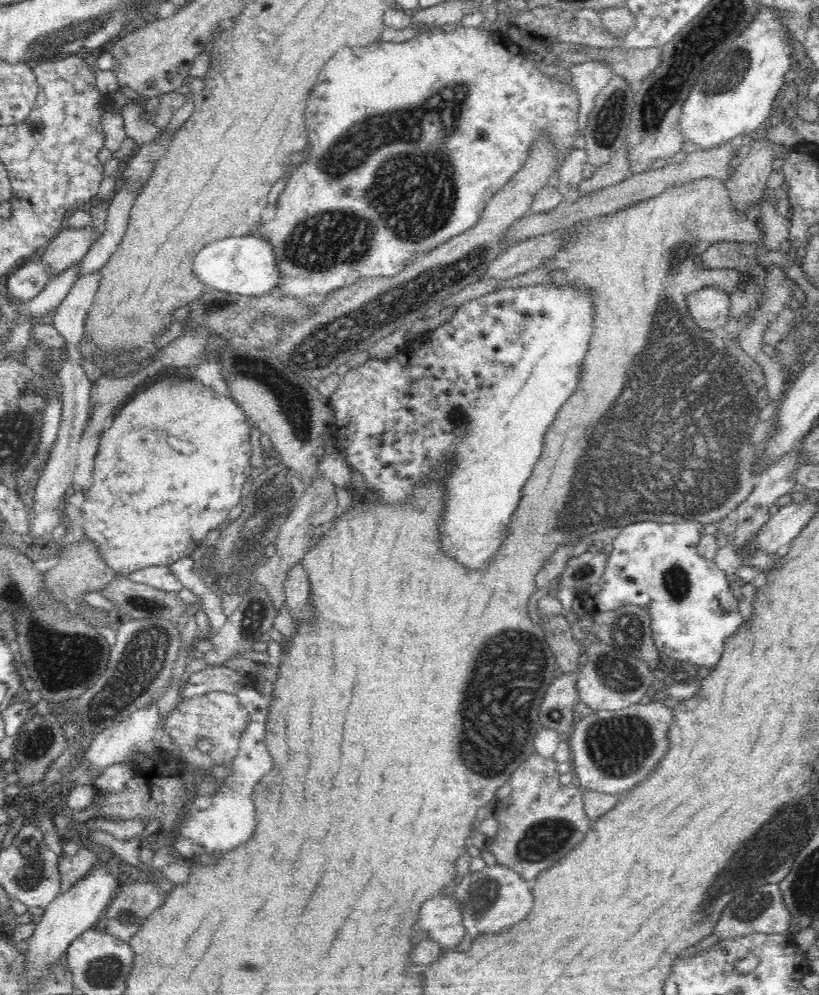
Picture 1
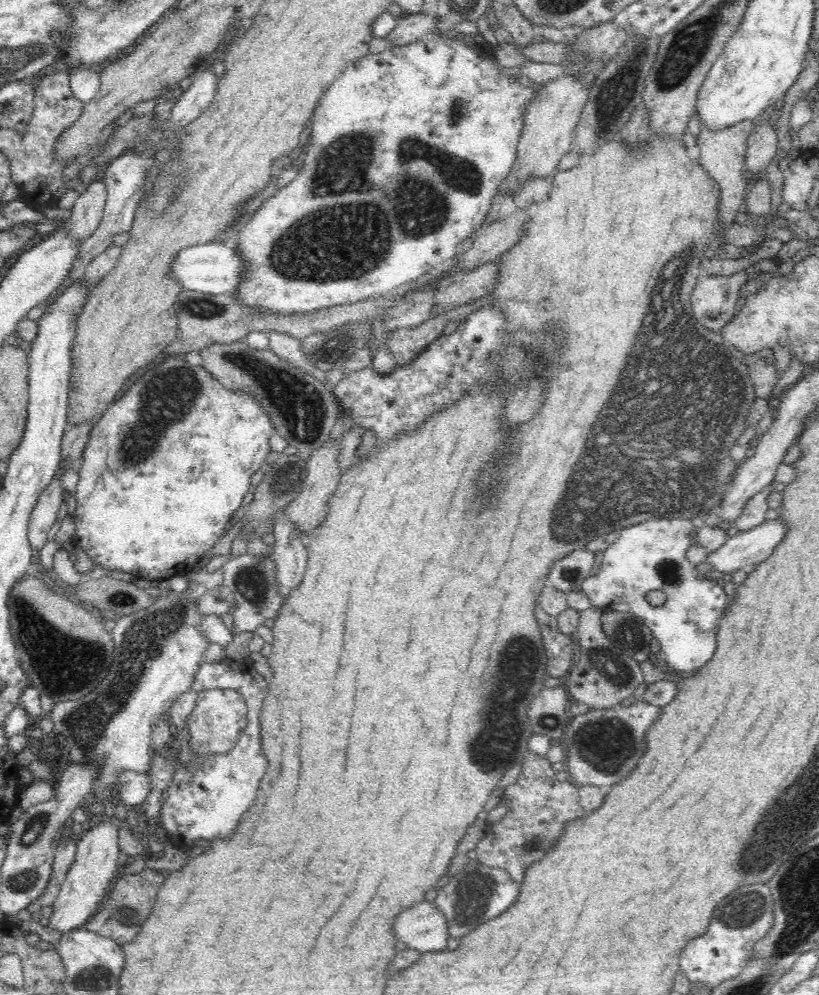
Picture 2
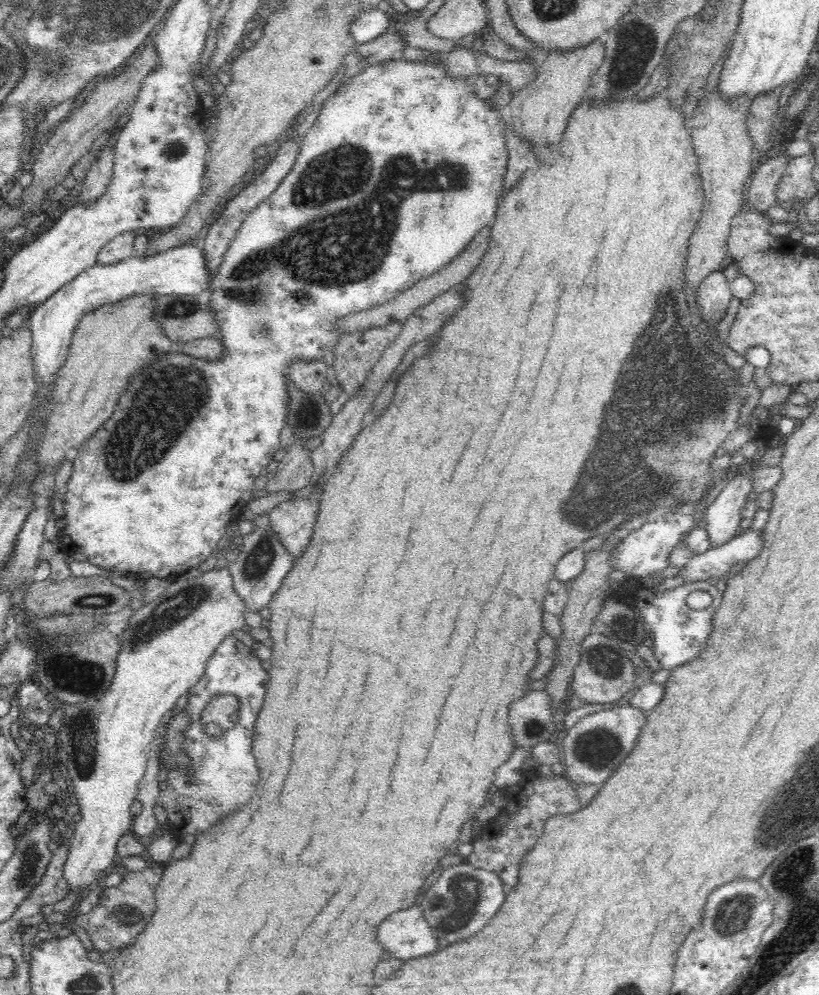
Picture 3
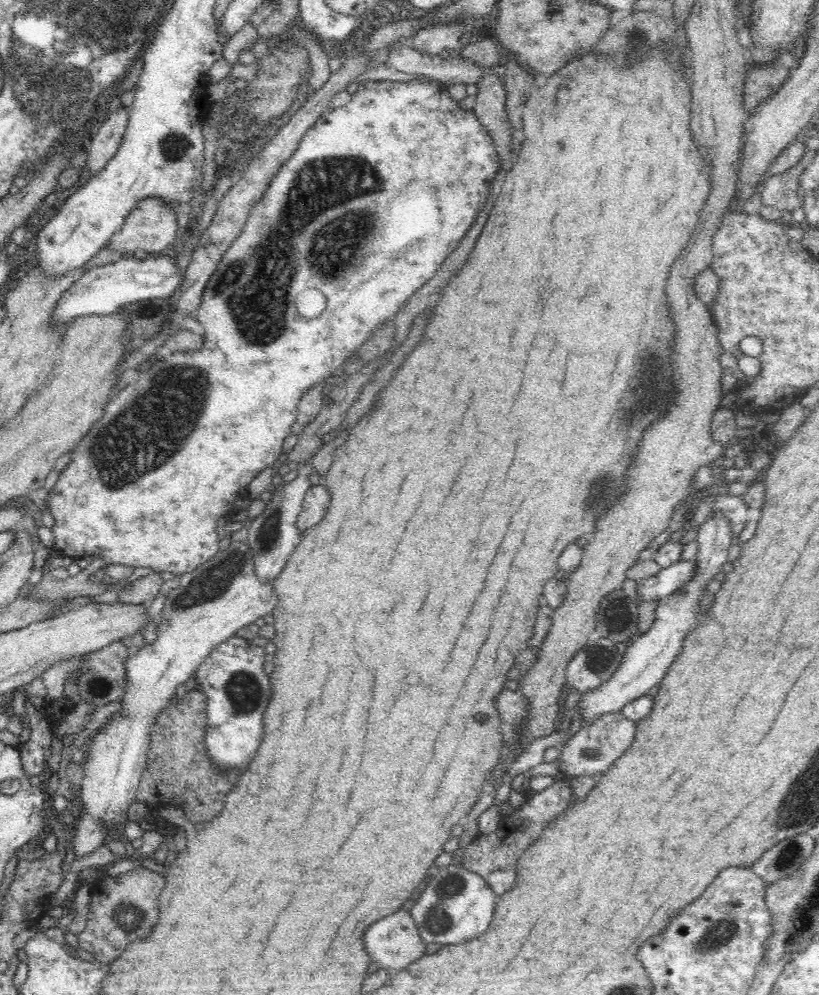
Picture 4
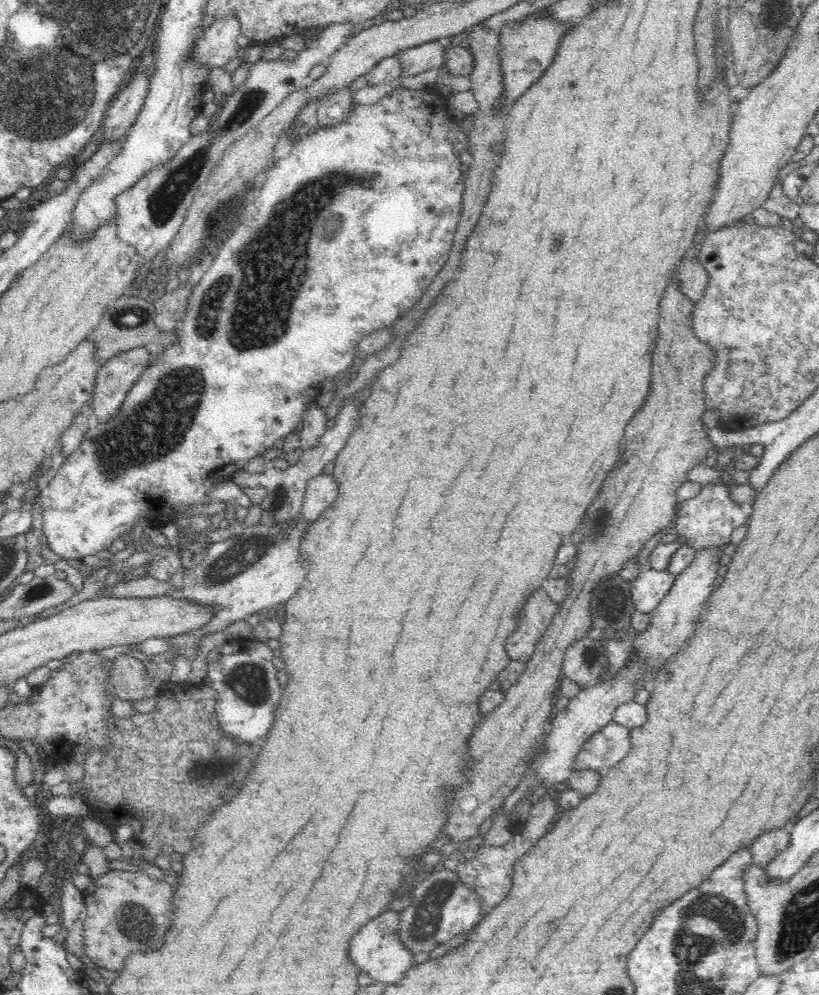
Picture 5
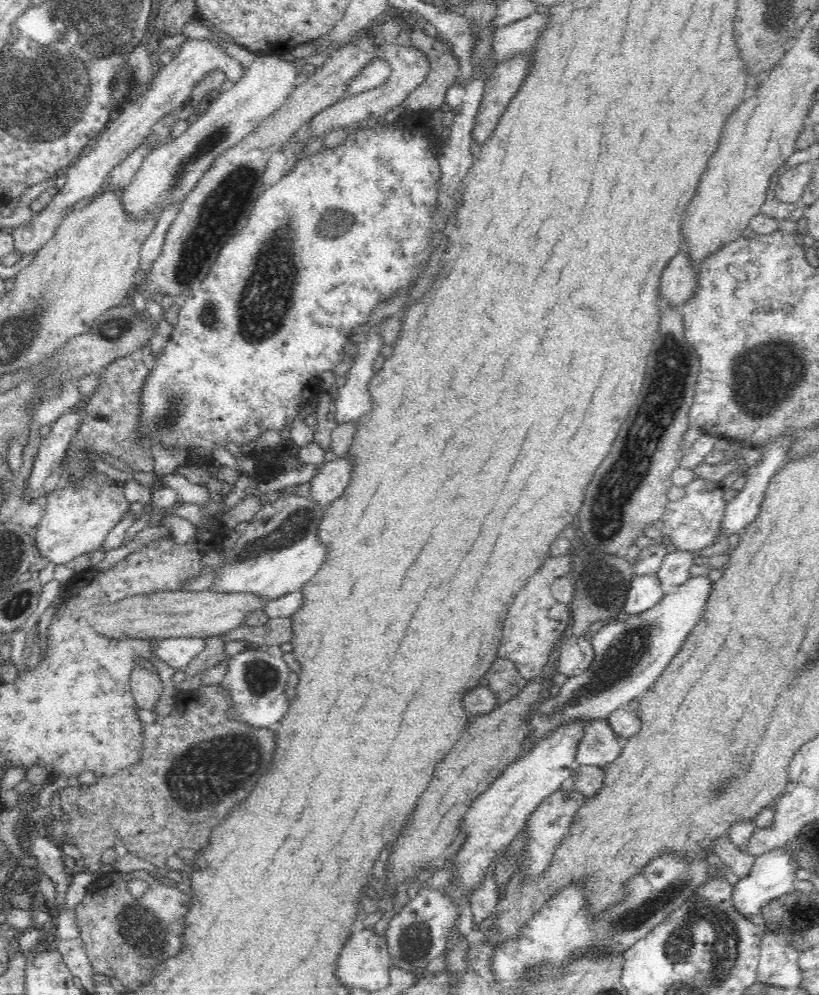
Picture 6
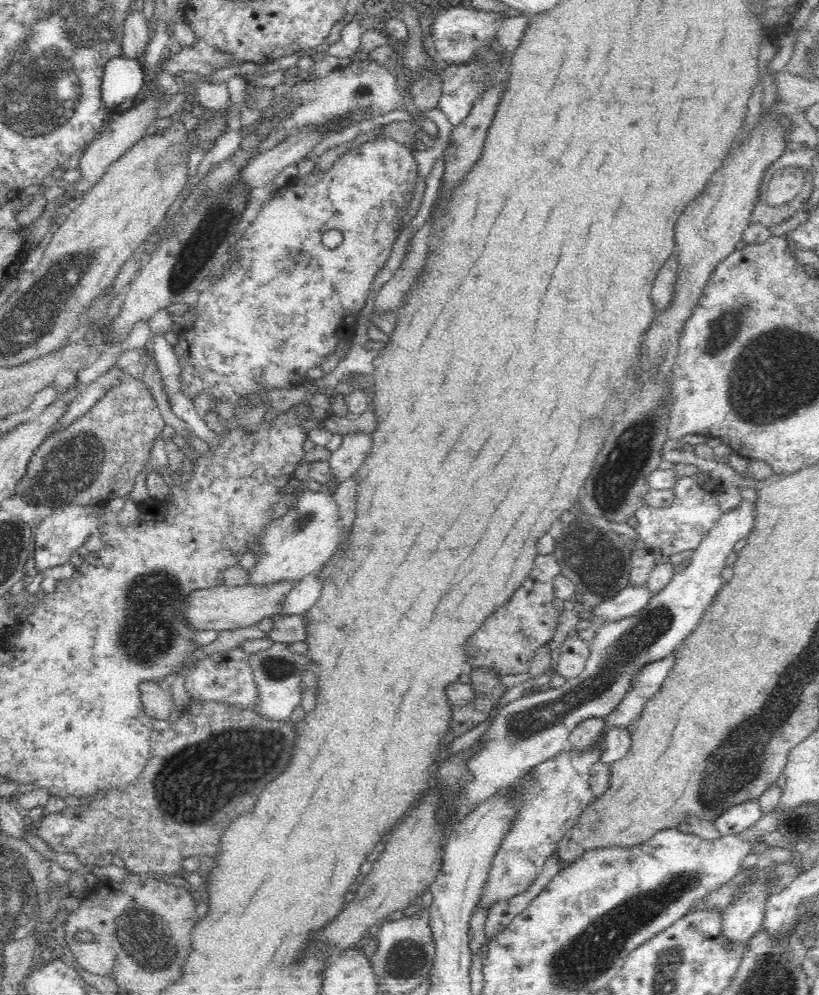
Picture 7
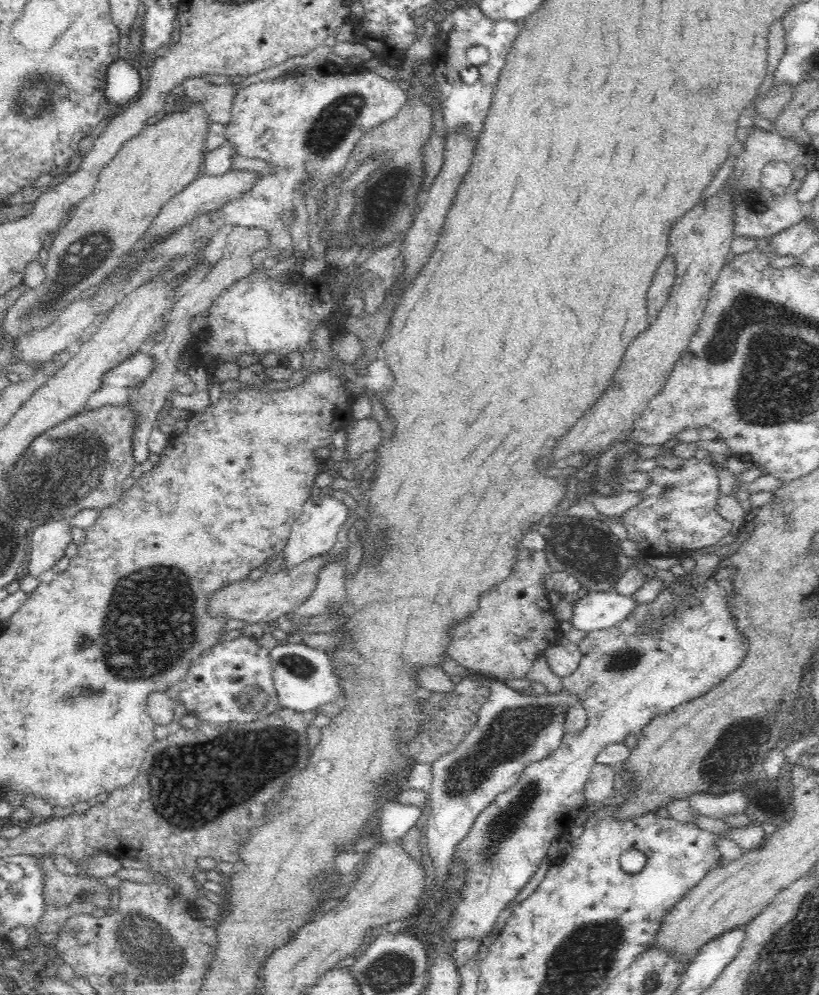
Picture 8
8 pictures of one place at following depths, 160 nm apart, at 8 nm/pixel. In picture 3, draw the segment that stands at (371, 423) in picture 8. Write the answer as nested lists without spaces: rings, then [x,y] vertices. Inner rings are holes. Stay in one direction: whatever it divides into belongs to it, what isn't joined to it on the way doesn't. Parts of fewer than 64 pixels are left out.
[[[317,496],[290,499],[280,502],[268,512],[270,527],[292,555],[292,562],[302,556],[307,544],[310,544],[318,516],[318,504]]]

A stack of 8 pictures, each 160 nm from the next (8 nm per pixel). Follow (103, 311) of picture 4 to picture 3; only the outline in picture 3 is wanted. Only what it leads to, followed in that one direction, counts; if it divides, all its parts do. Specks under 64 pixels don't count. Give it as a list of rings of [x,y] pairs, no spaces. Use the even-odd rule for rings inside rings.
[[[195,244],[182,245],[153,255],[125,258],[114,264],[96,263],[84,272],[78,273],[74,280],[59,288],[48,300],[38,304],[31,313],[31,332],[33,333],[32,357],[38,389],[35,403],[48,402],[52,386],[58,380],[58,372],[62,370],[66,356],[70,352],[74,330],[78,327],[82,316],[92,310],[98,310],[104,304],[124,300],[136,294],[195,295],[209,290],[213,276],[207,269],[202,246]]]

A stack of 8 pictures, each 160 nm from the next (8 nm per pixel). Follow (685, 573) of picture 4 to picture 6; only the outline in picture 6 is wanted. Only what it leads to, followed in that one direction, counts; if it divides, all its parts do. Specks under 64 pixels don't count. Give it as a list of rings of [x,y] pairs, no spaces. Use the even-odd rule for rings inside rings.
[[[656,574],[635,576],[628,590],[622,616],[638,614],[653,608],[665,593]]]

